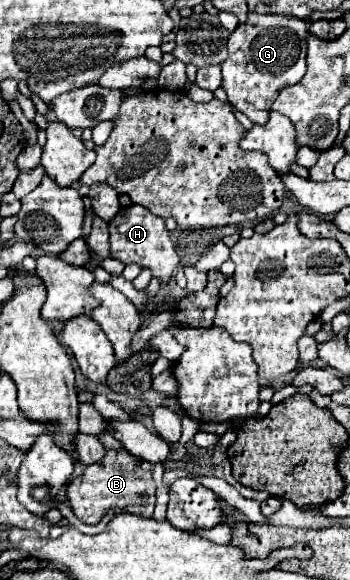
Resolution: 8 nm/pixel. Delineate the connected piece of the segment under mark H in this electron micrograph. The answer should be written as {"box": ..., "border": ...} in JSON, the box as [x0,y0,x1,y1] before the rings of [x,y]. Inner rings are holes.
{"box":[108,205,180,285],"border":[[[130,205],[130,207],[122,209],[116,215],[116,219],[112,219],[108,229],[110,229],[110,247],[112,247],[114,259],[124,261],[126,265],[138,263],[142,267],[148,267],[162,285],[166,285],[172,279],[172,275],[176,273],[176,269],[180,265],[180,257],[174,251],[174,245],[170,241],[170,233],[164,225],[164,219],[152,215],[148,209],[144,209],[140,205]]]}

